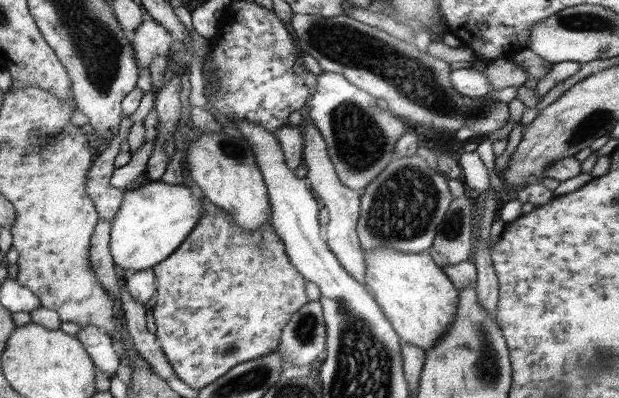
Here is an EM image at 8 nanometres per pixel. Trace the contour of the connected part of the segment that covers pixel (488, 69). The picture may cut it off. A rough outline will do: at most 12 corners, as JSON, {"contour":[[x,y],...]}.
{"contour":[[509,59],[492,60],[483,71],[491,89],[519,88],[527,73]]}

